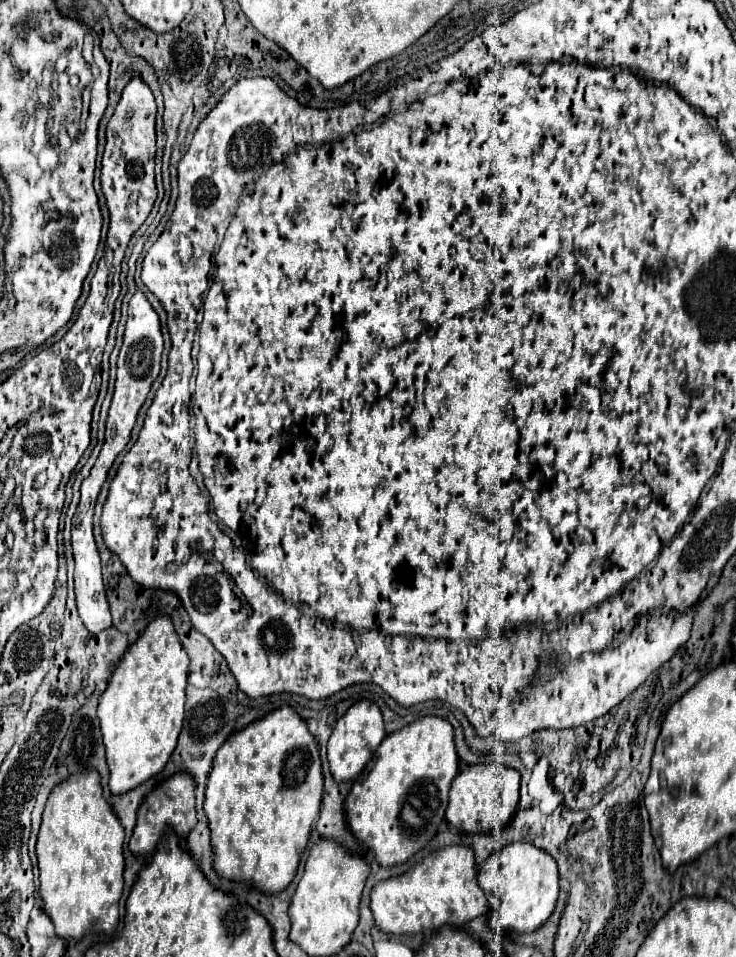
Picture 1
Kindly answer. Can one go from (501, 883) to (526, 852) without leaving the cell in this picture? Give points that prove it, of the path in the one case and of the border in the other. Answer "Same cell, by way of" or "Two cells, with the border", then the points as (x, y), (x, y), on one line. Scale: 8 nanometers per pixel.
Same cell, by way of (503, 883), (513, 873)

